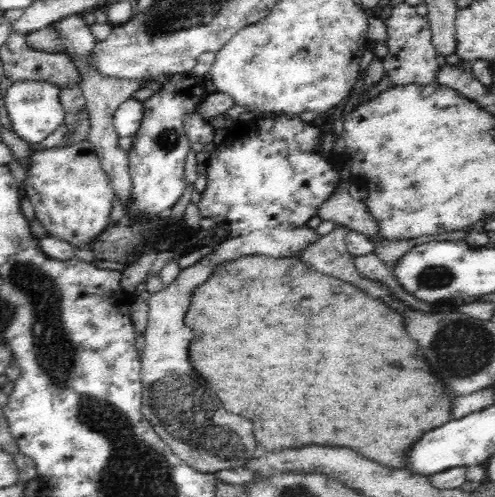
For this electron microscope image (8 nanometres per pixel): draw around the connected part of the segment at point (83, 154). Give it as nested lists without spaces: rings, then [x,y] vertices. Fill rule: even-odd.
[[[88,140],[34,151],[26,171],[25,194],[48,236],[68,241],[81,253],[109,228],[115,192],[108,175],[102,170],[94,146]]]

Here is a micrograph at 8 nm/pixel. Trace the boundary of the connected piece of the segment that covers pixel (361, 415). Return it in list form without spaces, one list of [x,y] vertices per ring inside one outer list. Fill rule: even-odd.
[[[242,256],[232,262],[220,264],[214,274],[196,288],[192,296],[190,310],[186,312],[186,324],[194,330],[194,340],[190,344],[190,362],[196,372],[200,372],[214,388],[218,398],[222,400],[224,408],[232,414],[240,414],[248,420],[254,422],[254,434],[256,440],[264,446],[264,450],[276,452],[284,448],[300,448],[308,444],[328,444],[328,446],[342,446],[342,448],[354,448],[362,456],[370,456],[372,460],[378,458],[376,462],[388,466],[388,468],[402,468],[408,470],[406,460],[392,460],[394,456],[406,456],[406,452],[412,448],[412,444],[424,436],[424,432],[438,428],[440,424],[446,424],[452,419],[452,399],[440,382],[440,378],[428,368],[428,362],[424,360],[422,352],[418,350],[416,340],[412,340],[406,332],[404,326],[404,316],[402,311],[394,308],[386,308],[386,303],[382,300],[366,296],[364,291],[352,284],[342,282],[334,276],[324,276],[320,272],[314,272],[310,266],[296,258],[278,258],[272,260],[268,256]]]

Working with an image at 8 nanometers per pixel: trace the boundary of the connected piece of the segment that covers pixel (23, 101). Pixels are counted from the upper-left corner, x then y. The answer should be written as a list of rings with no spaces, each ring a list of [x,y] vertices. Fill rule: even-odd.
[[[18,80],[4,92],[4,107],[12,121],[13,132],[30,144],[41,144],[45,138],[65,124],[66,113],[60,101],[61,89],[44,80]]]

